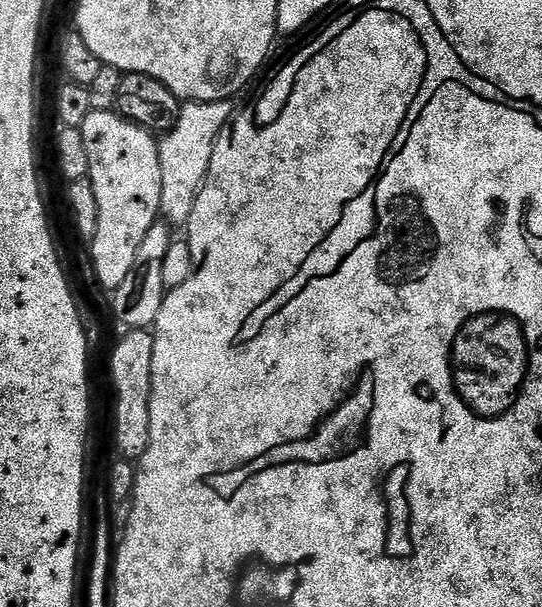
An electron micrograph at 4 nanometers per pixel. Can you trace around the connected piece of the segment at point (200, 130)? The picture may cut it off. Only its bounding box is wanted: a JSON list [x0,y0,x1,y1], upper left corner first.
[158,99,233,225]

